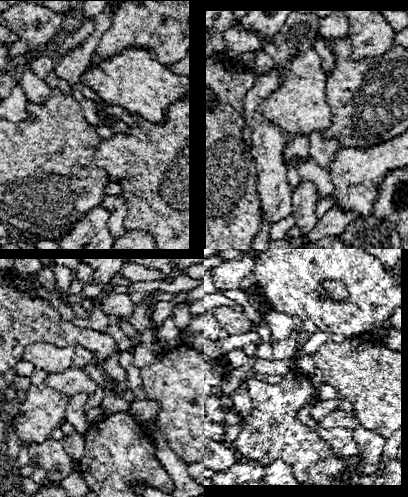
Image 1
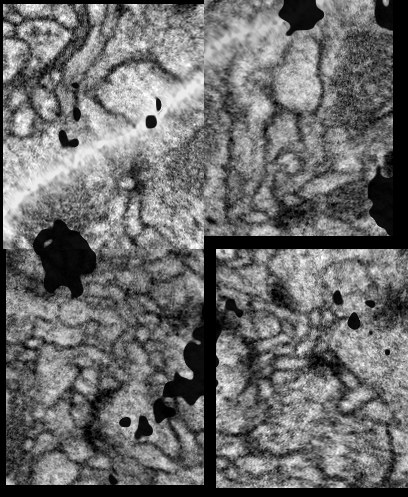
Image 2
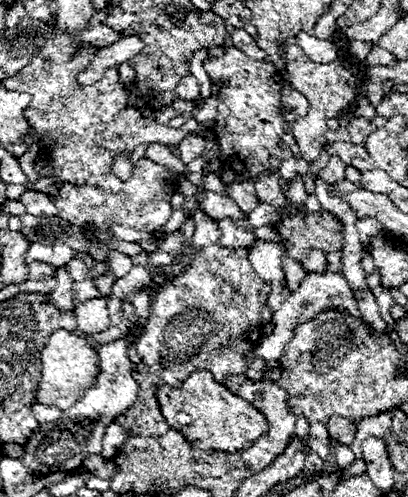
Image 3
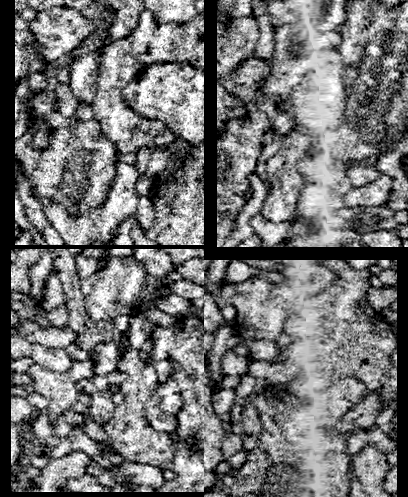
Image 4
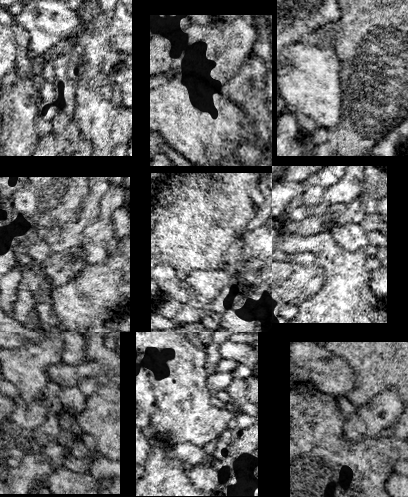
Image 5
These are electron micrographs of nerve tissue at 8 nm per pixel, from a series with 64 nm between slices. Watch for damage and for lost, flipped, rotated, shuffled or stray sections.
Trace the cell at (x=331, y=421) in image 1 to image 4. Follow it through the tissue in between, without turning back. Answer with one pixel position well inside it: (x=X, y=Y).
(x=362, y=415)

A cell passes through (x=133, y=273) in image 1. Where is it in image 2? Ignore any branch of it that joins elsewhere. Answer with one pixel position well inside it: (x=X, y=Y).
(x=130, y=248)

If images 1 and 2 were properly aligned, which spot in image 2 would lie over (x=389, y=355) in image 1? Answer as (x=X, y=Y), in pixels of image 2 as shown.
(x=407, y=338)

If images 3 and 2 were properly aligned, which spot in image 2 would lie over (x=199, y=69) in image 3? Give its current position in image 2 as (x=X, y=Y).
(x=273, y=401)

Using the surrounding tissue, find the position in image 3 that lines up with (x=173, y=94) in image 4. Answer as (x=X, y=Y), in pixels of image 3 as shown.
(x=217, y=416)

